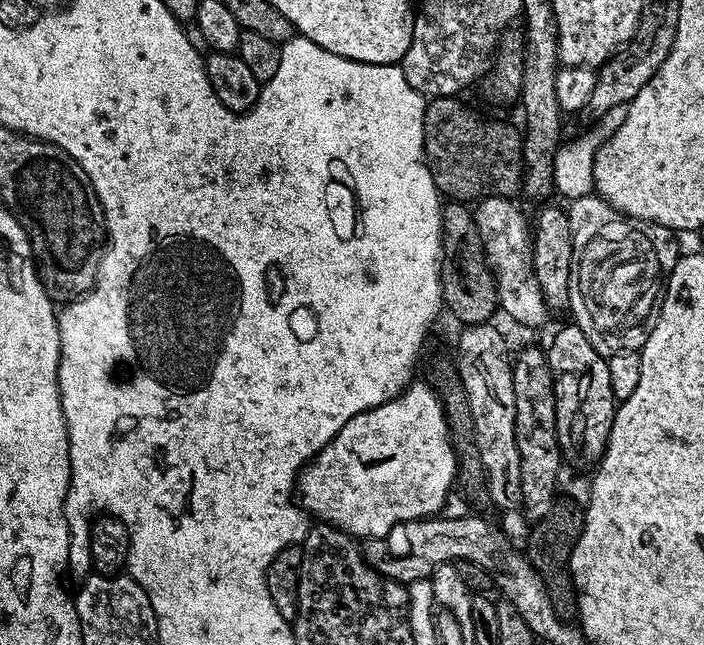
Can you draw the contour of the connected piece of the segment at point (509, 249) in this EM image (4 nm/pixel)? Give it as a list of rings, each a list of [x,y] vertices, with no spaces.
[[[486,197],[475,205],[474,215],[478,234],[482,234],[486,263],[492,268],[496,279],[496,299],[501,313],[517,320],[524,328],[536,328],[544,320],[546,305],[538,286],[536,271],[532,265],[532,240],[530,220],[509,197]]]

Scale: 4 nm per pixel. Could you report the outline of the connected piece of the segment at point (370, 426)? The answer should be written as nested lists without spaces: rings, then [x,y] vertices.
[[[413,382],[390,402],[350,418],[340,433],[300,469],[298,500],[317,521],[333,524],[353,538],[387,538],[394,526],[437,515],[457,480],[458,448],[444,405],[431,383]]]

